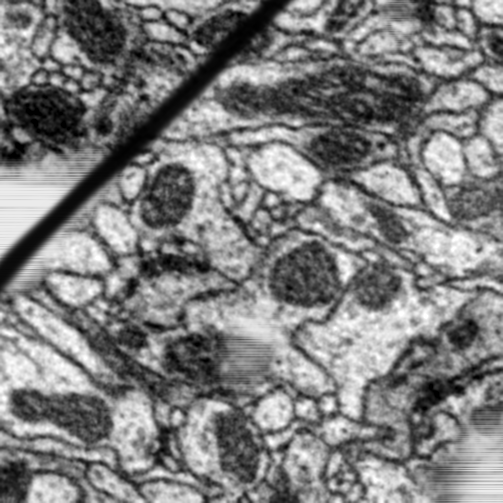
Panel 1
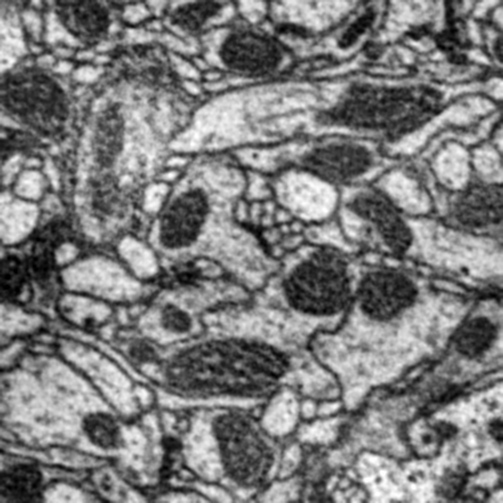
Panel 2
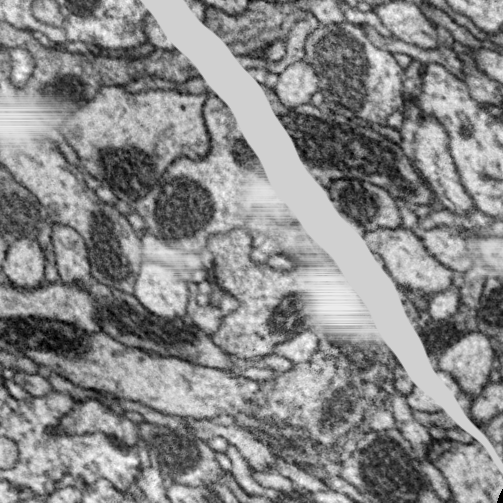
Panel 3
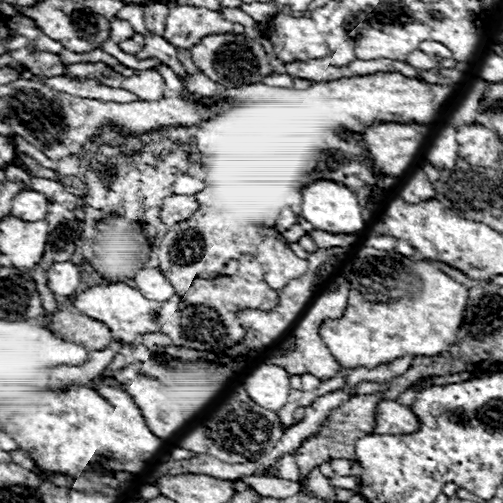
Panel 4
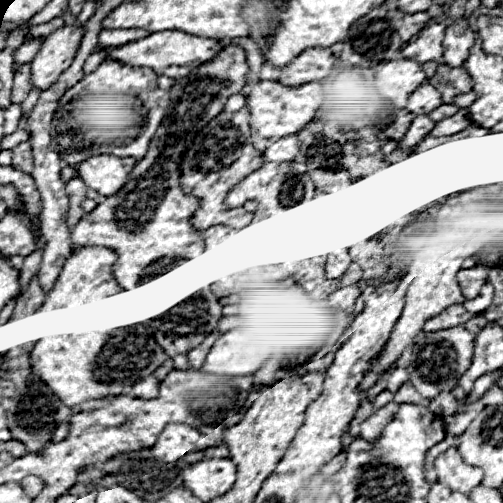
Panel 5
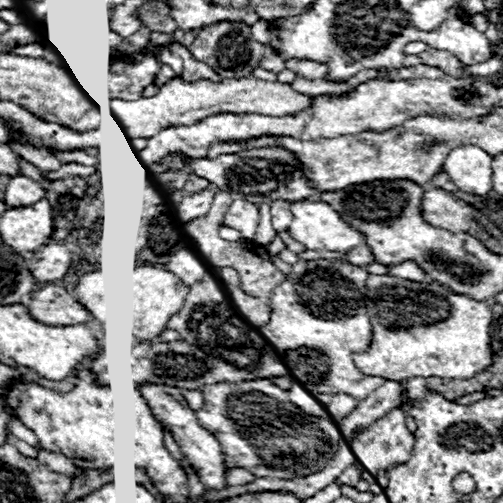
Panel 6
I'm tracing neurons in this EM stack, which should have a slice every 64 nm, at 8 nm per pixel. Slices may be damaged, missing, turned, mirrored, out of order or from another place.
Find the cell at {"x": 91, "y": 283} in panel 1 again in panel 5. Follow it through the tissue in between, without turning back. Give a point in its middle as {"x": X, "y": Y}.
{"x": 314, "y": 64}

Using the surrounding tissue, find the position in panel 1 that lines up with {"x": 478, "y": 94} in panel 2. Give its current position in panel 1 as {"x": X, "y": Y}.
{"x": 469, "y": 84}

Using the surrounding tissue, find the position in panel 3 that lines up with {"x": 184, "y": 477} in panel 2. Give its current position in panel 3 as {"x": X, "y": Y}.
{"x": 407, "y": 60}

